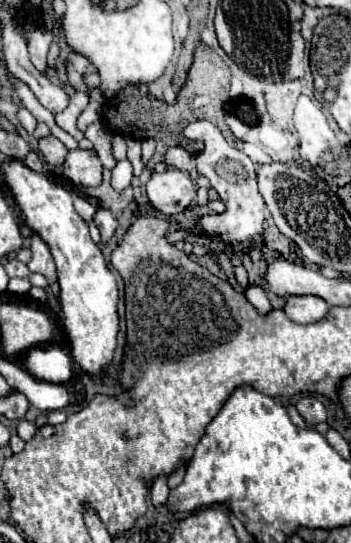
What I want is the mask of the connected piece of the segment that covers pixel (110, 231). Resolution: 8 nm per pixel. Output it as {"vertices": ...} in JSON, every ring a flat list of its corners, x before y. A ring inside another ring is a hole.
{"vertices":[[98,209,98,213,94,215,94,223,96,223,96,227,100,229,102,243,108,243,108,241,112,239,112,235,114,235,116,227,118,227,118,221,112,217,110,211,106,211,106,209]]}

